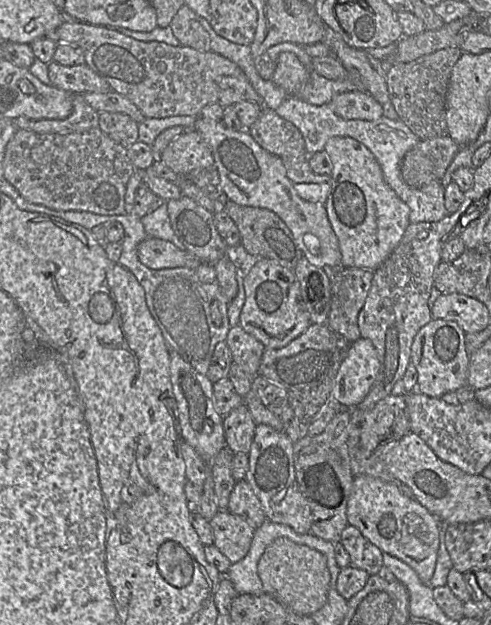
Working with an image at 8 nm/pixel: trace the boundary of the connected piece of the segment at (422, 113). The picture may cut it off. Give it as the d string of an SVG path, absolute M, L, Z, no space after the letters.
M448 47L407 63L388 65L386 81L391 103L399 120L420 140L448 135L446 96L453 67L462 54L459 47Z

